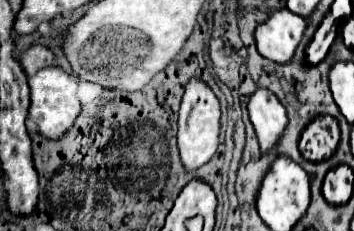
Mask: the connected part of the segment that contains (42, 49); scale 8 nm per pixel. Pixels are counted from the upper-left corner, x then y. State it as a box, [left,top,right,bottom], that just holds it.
[20,44,54,76]

